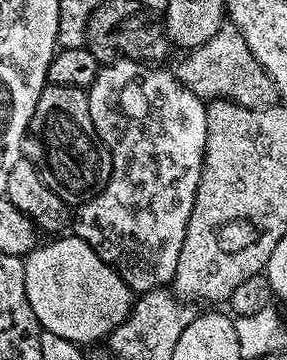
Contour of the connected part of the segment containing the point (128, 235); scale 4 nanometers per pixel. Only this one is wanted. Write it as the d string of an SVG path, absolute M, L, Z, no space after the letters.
M117 58L113 62L100 65L93 84L87 90L89 100L89 116L93 120L93 128L99 134L108 150L111 152L111 175L106 184L103 185L99 194L89 202L84 202L78 207L79 210L73 214L74 237L85 240L105 264L109 264L125 280L125 284L133 292L147 294L151 290L166 287L175 277L177 268L177 256L181 256L181 244L185 244L185 232L189 224L189 216L193 212L193 204L197 196L197 188L203 171L203 149L205 148L205 136L207 135L207 108L204 99L198 98L187 86L179 83L179 78L174 69L162 70L159 64L148 64L146 62L134 62L132 58Z

